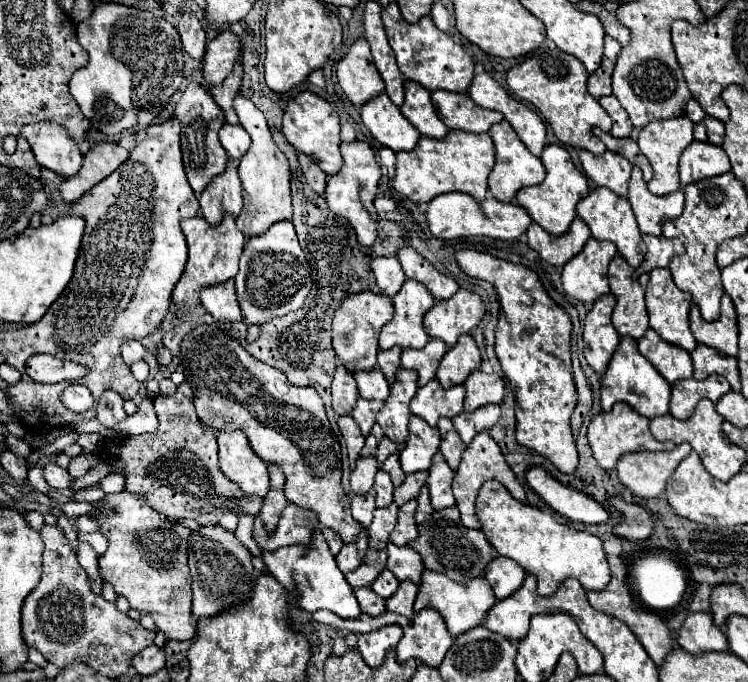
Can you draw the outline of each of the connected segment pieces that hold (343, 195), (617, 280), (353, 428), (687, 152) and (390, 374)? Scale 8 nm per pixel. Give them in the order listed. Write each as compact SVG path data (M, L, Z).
M359 140L343 142L341 154L343 154L343 168L337 174L329 176L327 180L327 188L325 188L327 206L331 212L349 220L349 224L355 228L359 244L373 246L377 238L377 210L373 206L373 200L377 194L377 182L381 178L381 168L367 142L359 142Z
M615 256L609 264L609 286L617 304L613 308L613 326L621 336L639 340L649 328L649 316L645 304L645 291L649 274L635 278L635 270L623 256Z
M349 414L341 416L337 424L339 424L339 430L341 430L343 438L345 438L345 444L347 444L347 450L349 450L349 462L351 462L351 468L353 468L355 460L359 458L359 452L361 452L361 448L365 444L365 438L363 438L357 422Z
M693 140L681 154L679 160L679 174L681 174L681 186L687 186L691 182L719 176L731 170L729 158L723 152L721 146L709 144L709 142L697 142Z
M393 346L391 350L379 350L377 366L383 370L387 382L393 384L395 382L395 372L401 366L401 348Z

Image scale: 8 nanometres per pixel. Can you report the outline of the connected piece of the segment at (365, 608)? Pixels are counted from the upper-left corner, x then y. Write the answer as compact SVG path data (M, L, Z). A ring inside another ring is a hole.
M355 588L353 592L355 592L355 598L357 598L363 614L379 616L385 612L385 600L381 596L375 596L375 592L371 592L371 588Z

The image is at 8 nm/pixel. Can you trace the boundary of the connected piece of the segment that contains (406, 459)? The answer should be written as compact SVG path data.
M419 416L409 418L409 440L399 454L401 468L405 474L429 470L433 454L439 450L439 430L431 428Z

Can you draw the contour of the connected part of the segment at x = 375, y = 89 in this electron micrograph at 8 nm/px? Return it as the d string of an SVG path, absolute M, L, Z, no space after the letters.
M359 38L353 42L345 58L337 64L337 80L347 98L355 104L361 106L373 96L381 94L383 80L371 60L369 44L365 38Z

